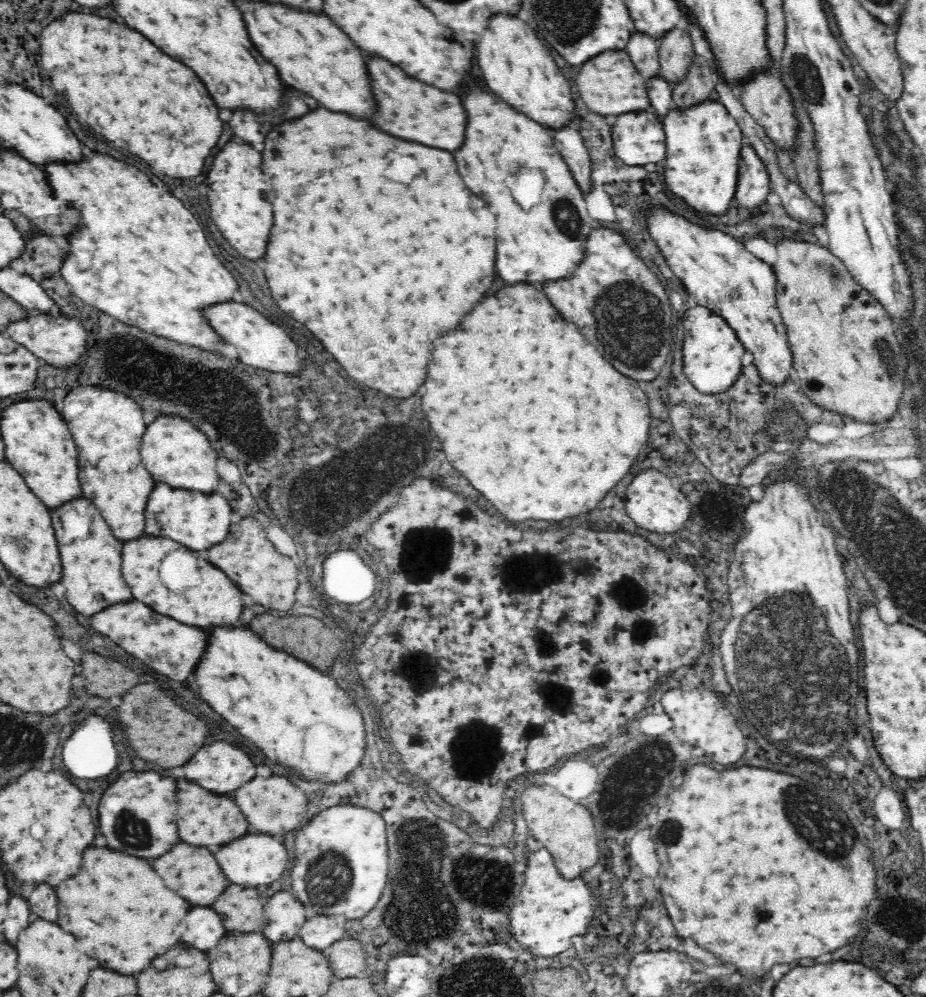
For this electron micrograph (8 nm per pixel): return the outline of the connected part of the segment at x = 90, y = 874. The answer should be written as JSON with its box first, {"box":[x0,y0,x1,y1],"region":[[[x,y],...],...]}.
{"box":[56,848,194,976],"region":[[[90,848],[82,874],[62,882],[56,896],[62,930],[74,934],[78,948],[98,960],[102,968],[126,976],[146,972],[154,958],[172,950],[188,930],[186,916],[194,908],[166,888],[148,860],[108,848]]]}

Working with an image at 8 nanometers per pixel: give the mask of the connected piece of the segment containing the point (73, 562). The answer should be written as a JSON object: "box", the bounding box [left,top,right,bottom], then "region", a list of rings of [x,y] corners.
{"box":[52,500,134,616],"region":[[[88,500],[70,502],[62,510],[52,510],[54,528],[58,530],[58,544],[62,550],[62,562],[66,574],[62,584],[66,586],[66,598],[84,616],[94,616],[110,606],[134,600],[130,586],[122,576],[122,548],[120,542],[108,528],[106,519],[97,506]]]}

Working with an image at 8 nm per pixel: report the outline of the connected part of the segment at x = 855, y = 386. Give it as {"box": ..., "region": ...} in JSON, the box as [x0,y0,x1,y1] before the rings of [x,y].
{"box":[771,236,906,424],"region":[[[782,236],[776,238],[776,254],[778,258],[771,266],[775,274],[775,299],[787,330],[801,390],[824,409],[838,411],[852,421],[880,424],[891,419],[905,390],[906,373],[902,371],[902,344],[894,339],[895,329],[881,305],[854,280],[843,262],[820,243]]]}

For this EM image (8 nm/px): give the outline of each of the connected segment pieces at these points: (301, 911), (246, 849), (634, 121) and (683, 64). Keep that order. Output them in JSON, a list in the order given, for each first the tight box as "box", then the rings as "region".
[{"box":[260,890,308,944],"region":[[[290,890],[278,892],[270,898],[270,902],[266,902],[266,926],[260,932],[264,932],[266,940],[272,944],[290,942],[292,938],[299,936],[308,915],[308,909]]]},{"box":[214,834,288,886],"region":[[[246,834],[238,838],[238,842],[232,842],[228,846],[222,846],[222,850],[214,852],[218,864],[222,866],[226,878],[230,878],[232,884],[238,886],[270,886],[280,876],[288,874],[288,855],[282,842],[278,842],[272,836],[266,834]]]},{"box":[614,112,666,166],"region":[[[634,112],[618,116],[614,130],[614,151],[627,165],[644,166],[650,162],[663,163],[666,157],[666,134],[662,130],[662,122],[656,120],[648,112]]]},{"box":[658,26,692,84],"region":[[[673,26],[664,31],[659,37],[658,56],[660,60],[660,74],[666,81],[674,84],[678,82],[692,62],[692,39],[683,26]]]}]

